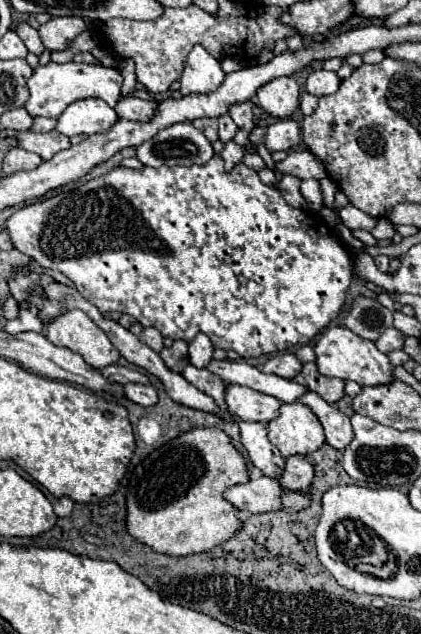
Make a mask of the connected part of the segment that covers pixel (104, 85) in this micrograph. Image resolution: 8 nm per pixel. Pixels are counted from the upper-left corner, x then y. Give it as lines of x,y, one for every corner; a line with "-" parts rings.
49,61
47,65
39,65
33,75
27,79
27,87
29,87
29,99
23,105
25,111
31,117
59,117
63,113
63,109
79,99
87,99
87,97
101,97
109,107
115,107
119,101
119,89
121,89
123,77
117,69
111,67
103,67
101,63
97,65
87,65
87,63
53,63

